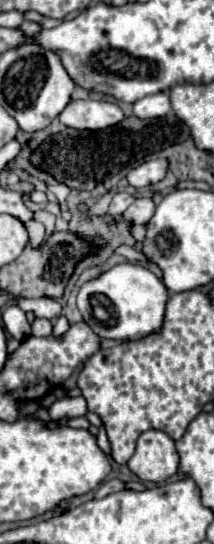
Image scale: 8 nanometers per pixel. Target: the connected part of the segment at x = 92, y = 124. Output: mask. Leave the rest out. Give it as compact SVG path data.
M80 99L80 101L70 101L66 109L58 115L60 123L72 129L90 129L90 131L100 131L114 127L122 123L126 115L116 103L106 103L106 101L92 101L92 99Z

